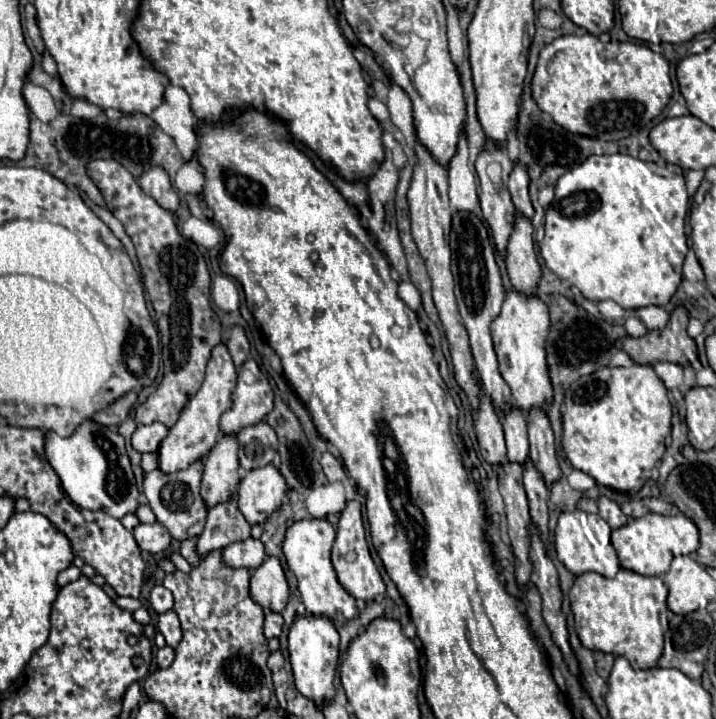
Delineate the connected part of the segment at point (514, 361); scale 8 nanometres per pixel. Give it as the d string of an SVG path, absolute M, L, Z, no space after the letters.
M509 292L501 314L491 324L491 334L499 358L501 376L505 376L505 382L511 388L513 404L517 404L523 414L529 412L529 408L547 408L547 404L553 400L553 386L545 362L545 342L549 334L547 306L537 296L525 298L517 292Z

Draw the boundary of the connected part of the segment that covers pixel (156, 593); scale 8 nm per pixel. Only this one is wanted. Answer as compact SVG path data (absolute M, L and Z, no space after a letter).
M157 586L151 590L151 596L149 596L149 604L151 608L157 612L157 614L163 614L163 612L169 612L173 608L173 596L167 588L163 586Z

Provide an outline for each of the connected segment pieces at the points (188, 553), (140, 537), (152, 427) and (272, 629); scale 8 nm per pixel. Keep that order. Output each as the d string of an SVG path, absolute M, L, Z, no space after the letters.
M195 538L181 540L179 552L181 552L181 556L183 556L191 566L197 566L197 564L199 564L199 558L197 558L197 554L195 554Z
M155 522L155 524L139 524L133 530L133 536L135 536L139 548L145 550L145 552L151 552L151 554L167 552L169 546L171 546L171 534L159 522Z
M153 422L149 426L137 426L133 434L133 448L137 452L155 452L161 444L161 440L167 436L169 428L161 422Z
M271 612L271 614L265 616L265 628L263 628L263 634L265 634L267 640L279 636L279 634L281 634L281 628L283 628L283 618L281 618L281 614Z

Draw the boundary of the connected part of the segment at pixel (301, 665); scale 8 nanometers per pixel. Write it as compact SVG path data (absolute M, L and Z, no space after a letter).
M295 616L287 634L287 648L297 690L311 700L331 700L335 666L339 662L339 634L333 622L327 616Z

